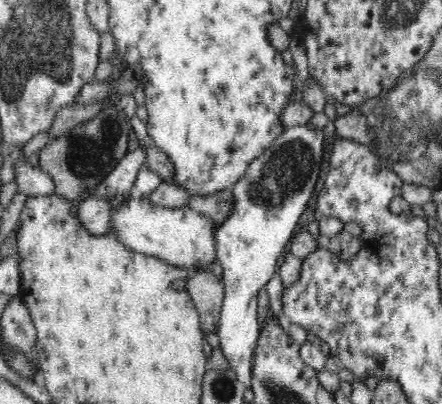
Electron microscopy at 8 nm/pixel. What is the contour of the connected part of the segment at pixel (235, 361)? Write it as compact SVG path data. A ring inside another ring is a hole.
M293 126L284 129L284 133L281 136L275 137L273 139L273 143L266 146L265 149L261 151L261 154L249 163L249 167L245 169L245 175L241 175L241 177L233 183L233 186L230 187L230 195L233 196L233 202L231 203L229 217L227 217L221 224L215 225L213 229L215 254L217 254L219 263L223 268L222 281L225 286L224 297L220 309L219 325L216 332L220 338L219 350L223 352L225 360L229 361L229 370L233 371L234 375L237 376L237 380L239 380L241 385L245 387L251 386L251 358L253 357L253 349L255 349L258 343L260 331L259 323L257 322L257 293L259 293L261 289L265 289L265 285L271 281L273 273L278 270L279 261L284 255L283 249L287 247L289 239L293 237L293 231L295 231L295 227L297 227L297 221L299 221L299 217L301 217L303 210L307 207L307 203L309 203L309 199L311 199L311 195L313 195L313 191L315 191L315 186L318 183L317 179L319 179L319 173L321 173L321 165L323 165L323 157L325 157L325 148L323 148L323 143L325 143L325 135L321 130L314 130L307 126Z

